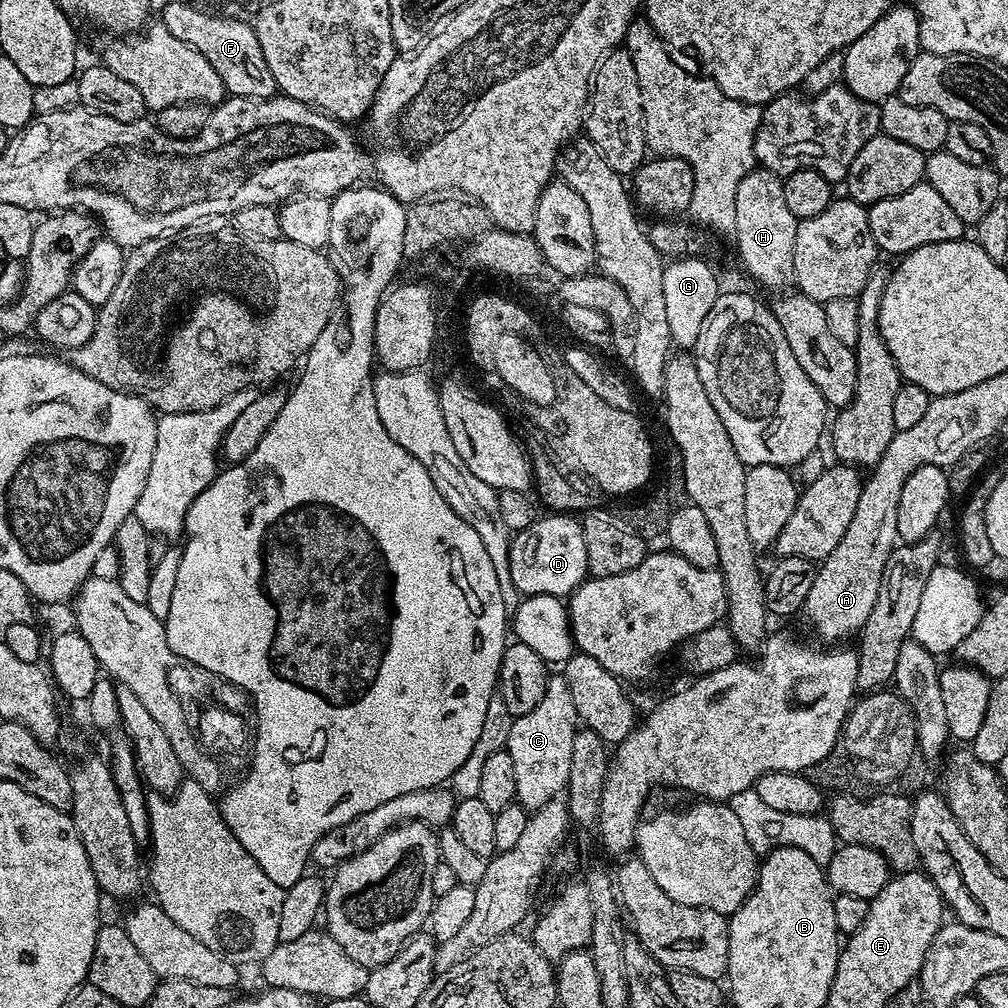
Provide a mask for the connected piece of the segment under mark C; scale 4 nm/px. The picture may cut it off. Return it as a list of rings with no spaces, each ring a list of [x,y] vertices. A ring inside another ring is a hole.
[[[549,675],[546,694],[542,702],[538,702],[538,706],[534,706],[530,714],[522,714],[513,719],[506,749],[510,754],[510,759],[514,762],[514,786],[517,801],[528,809],[529,813],[540,811],[567,789],[570,778],[570,749],[574,746],[577,731],[578,717],[574,706],[574,694],[570,694],[570,686],[564,681],[563,675]]]

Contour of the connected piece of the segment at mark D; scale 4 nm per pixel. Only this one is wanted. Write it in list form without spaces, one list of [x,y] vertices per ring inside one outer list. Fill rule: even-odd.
[[[548,514],[545,520],[544,517],[537,519],[536,523],[523,533],[522,538],[513,539],[510,543],[510,574],[514,586],[525,597],[571,597],[589,575],[586,538],[582,538],[581,521],[572,514]]]

